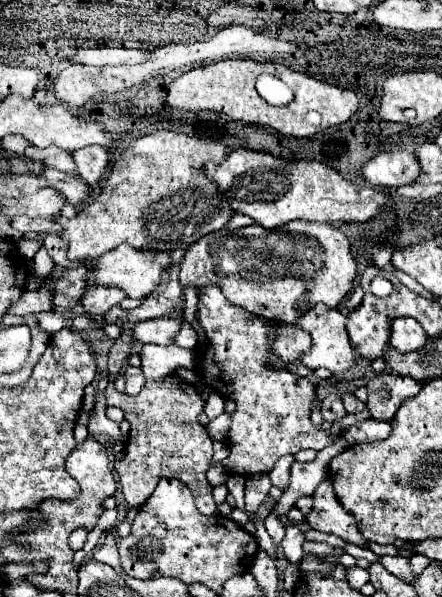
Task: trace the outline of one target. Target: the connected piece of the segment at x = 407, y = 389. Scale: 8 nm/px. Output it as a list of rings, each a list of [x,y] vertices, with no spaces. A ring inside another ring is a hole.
[[[382,373],[368,381],[368,403],[372,417],[378,421],[392,421],[398,407],[408,399],[418,395],[420,383],[412,377],[400,377],[392,373]]]

